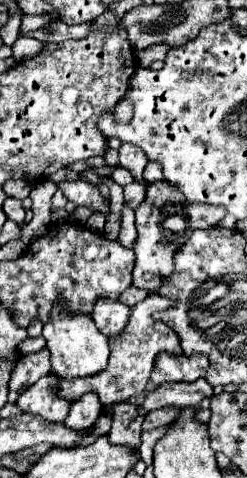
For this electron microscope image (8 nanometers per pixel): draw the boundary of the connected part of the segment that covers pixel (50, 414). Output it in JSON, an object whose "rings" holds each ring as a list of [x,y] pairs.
{"rings":[[[55,373],[43,375],[17,399],[17,407],[23,413],[39,415],[45,417],[47,421],[65,421],[69,405],[71,405],[69,399],[59,397],[59,377]]]}

